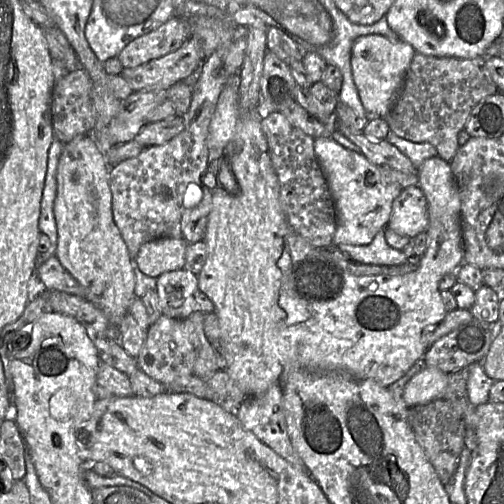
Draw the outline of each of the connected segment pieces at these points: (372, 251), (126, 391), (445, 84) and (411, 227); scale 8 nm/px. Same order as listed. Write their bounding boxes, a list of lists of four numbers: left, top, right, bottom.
[[337,230,407,266],[93,363,133,399],[386,53,498,162],[387,185,428,239]]

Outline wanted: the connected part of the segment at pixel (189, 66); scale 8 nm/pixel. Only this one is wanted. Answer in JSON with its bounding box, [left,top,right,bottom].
[121,36,204,92]

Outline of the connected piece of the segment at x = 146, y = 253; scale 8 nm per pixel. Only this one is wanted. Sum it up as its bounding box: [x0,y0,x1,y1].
[134,237,188,277]

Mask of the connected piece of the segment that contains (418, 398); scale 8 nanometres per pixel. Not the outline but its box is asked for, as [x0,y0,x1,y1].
[402,365,447,408]

